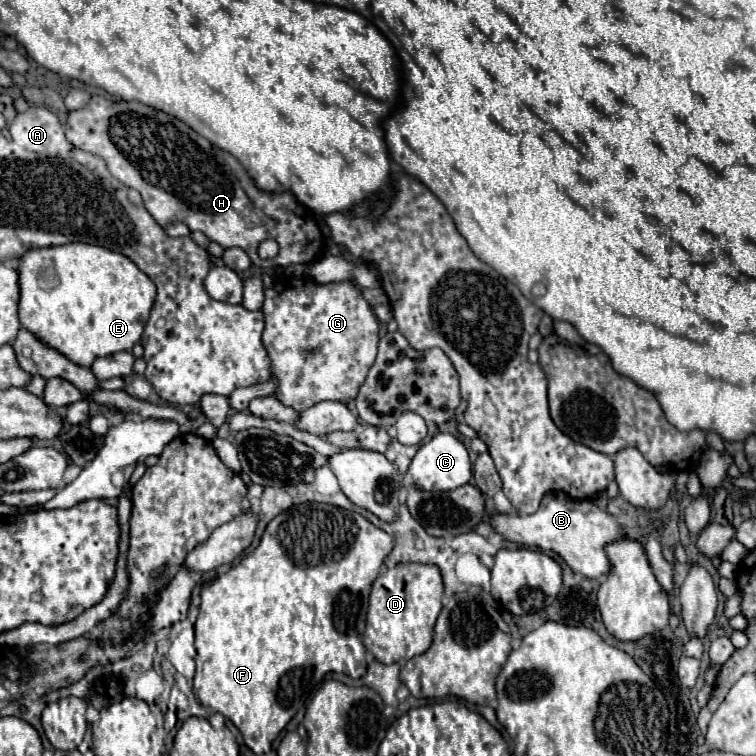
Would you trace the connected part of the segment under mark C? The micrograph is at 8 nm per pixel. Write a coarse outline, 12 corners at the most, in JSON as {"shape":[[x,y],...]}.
{"shape":[[450,434],[422,444],[408,474],[448,492],[472,478],[468,450]]}

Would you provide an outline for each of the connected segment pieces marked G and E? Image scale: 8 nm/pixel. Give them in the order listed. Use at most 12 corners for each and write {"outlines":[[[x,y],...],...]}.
{"outlines":[[[346,282],[264,294],[272,396],[354,400],[378,318]],[[96,244],[16,258],[20,322],[74,364],[132,350],[156,286]]]}

